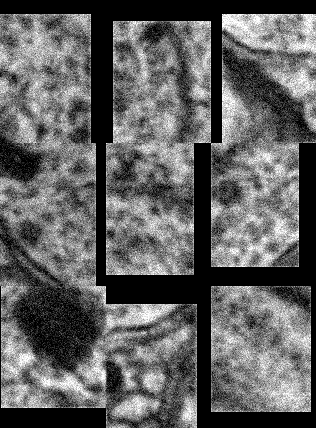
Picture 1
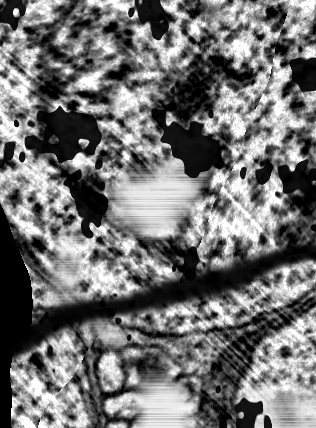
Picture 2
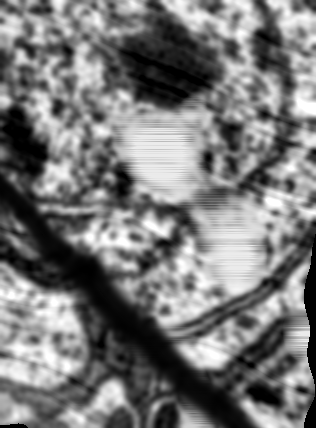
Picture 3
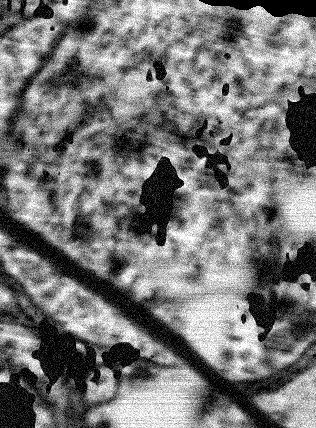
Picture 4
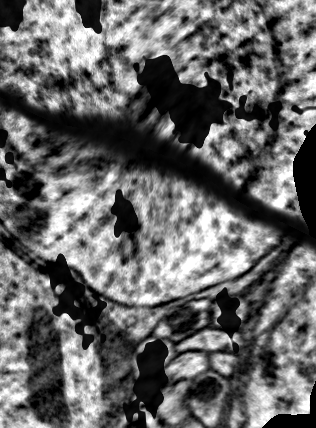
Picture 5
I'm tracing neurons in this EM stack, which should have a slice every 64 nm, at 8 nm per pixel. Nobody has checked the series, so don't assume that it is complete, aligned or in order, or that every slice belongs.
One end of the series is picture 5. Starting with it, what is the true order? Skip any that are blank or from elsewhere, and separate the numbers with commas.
5, 4, 2, 1, 3

